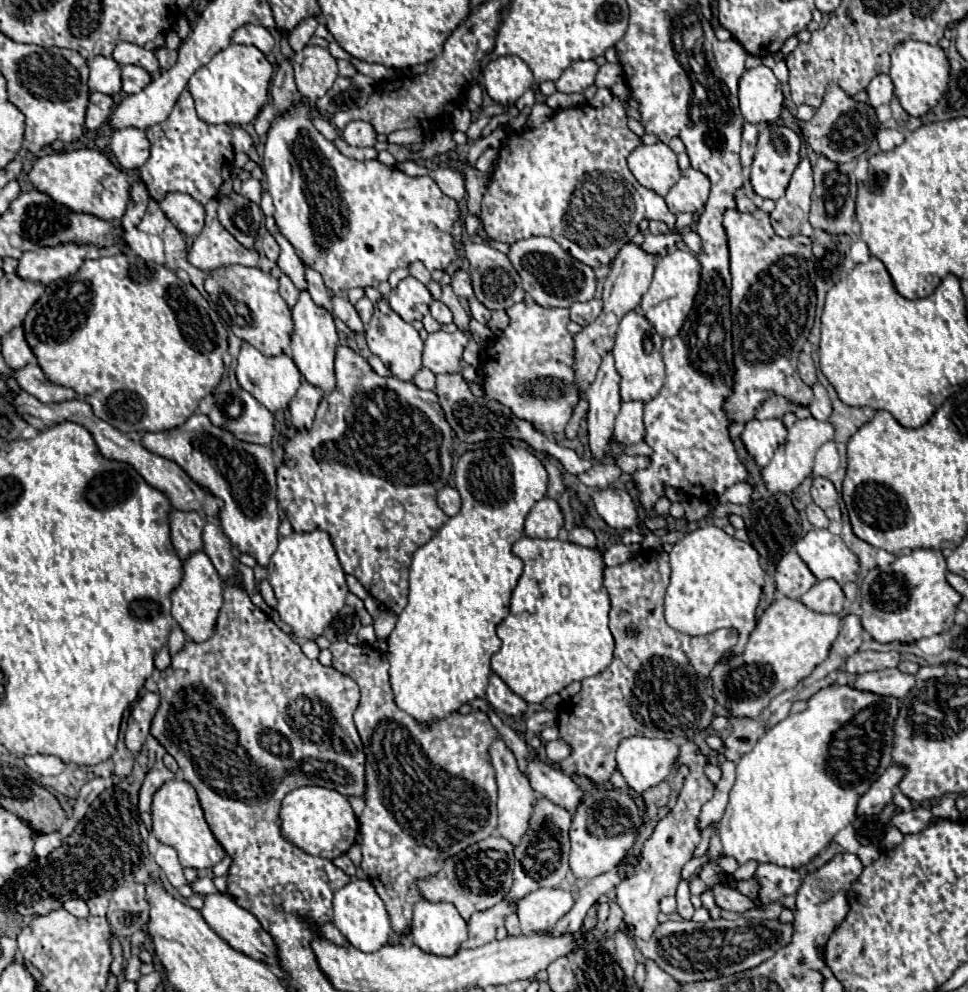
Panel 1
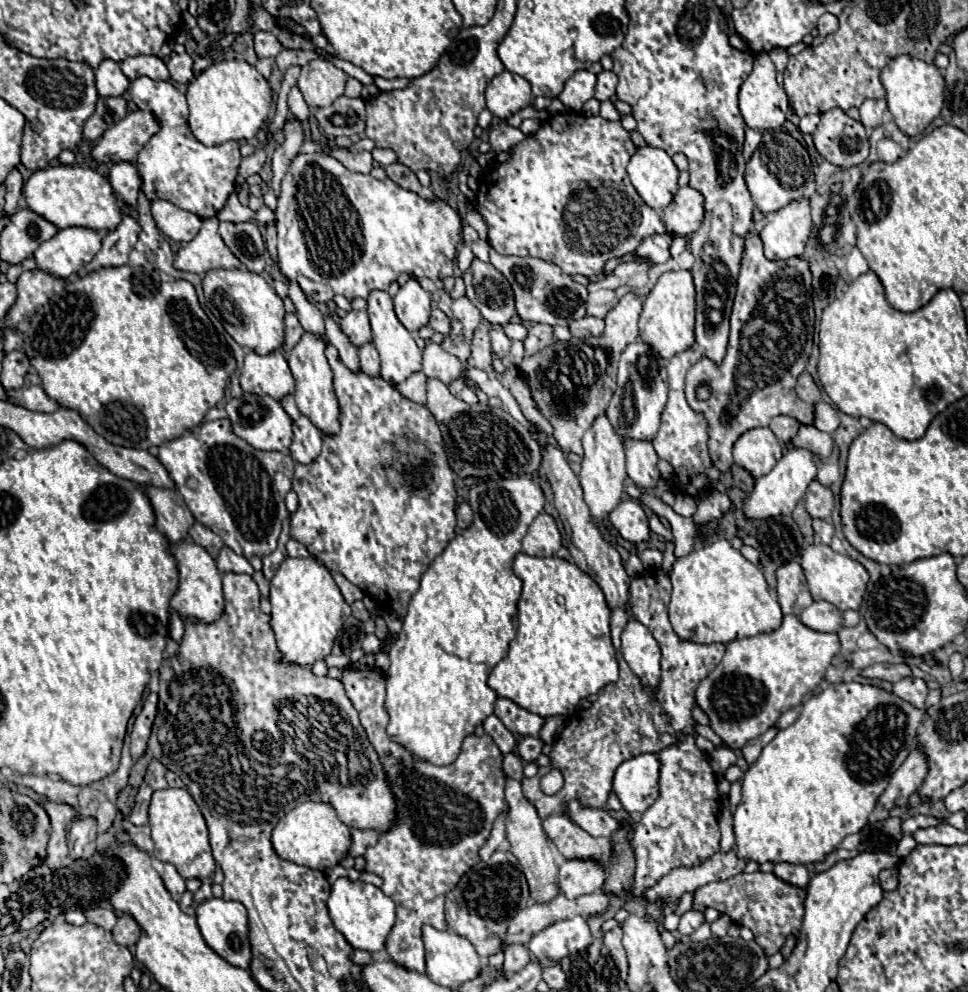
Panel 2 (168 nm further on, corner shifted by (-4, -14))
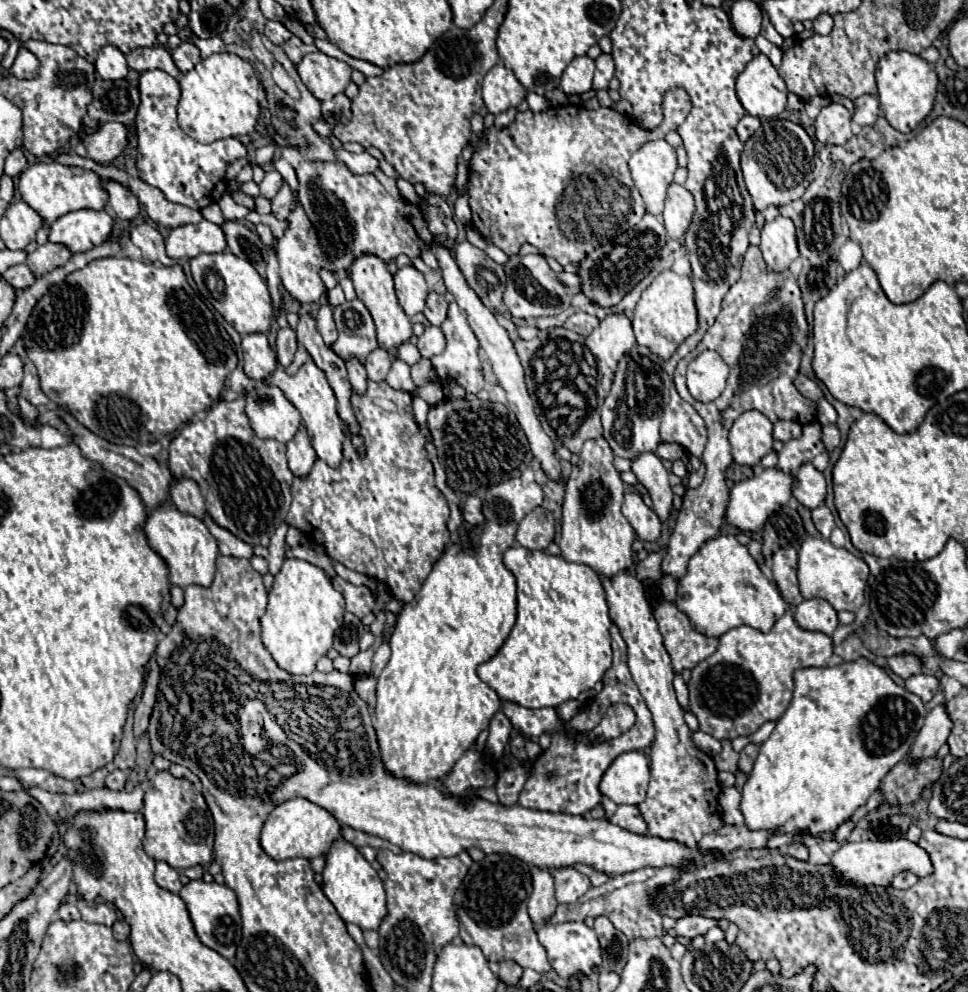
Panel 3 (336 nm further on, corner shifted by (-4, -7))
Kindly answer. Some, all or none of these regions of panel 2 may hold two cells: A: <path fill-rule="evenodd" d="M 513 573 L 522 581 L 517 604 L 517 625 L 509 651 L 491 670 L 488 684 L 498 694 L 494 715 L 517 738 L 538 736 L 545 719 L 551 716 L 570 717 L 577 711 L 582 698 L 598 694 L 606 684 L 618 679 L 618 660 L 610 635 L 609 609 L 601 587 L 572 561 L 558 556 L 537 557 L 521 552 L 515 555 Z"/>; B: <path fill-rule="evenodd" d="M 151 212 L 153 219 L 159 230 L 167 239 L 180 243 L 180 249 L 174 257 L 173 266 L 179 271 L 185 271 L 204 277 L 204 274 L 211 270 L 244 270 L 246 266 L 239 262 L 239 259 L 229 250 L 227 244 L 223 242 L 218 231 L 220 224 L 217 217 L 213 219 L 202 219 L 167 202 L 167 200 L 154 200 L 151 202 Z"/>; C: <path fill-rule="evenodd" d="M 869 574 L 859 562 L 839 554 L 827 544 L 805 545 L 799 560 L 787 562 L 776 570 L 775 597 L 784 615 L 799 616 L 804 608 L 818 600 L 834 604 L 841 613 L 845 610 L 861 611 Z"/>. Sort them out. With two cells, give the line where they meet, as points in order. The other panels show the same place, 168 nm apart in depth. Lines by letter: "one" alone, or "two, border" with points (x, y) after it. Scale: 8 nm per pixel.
A: two, border (498, 697), (508, 697), (544, 719)
B: two, border (202, 219), (197, 233), (188, 242), (181, 244)
C: two, border (799, 560), (798, 562), (813, 601)

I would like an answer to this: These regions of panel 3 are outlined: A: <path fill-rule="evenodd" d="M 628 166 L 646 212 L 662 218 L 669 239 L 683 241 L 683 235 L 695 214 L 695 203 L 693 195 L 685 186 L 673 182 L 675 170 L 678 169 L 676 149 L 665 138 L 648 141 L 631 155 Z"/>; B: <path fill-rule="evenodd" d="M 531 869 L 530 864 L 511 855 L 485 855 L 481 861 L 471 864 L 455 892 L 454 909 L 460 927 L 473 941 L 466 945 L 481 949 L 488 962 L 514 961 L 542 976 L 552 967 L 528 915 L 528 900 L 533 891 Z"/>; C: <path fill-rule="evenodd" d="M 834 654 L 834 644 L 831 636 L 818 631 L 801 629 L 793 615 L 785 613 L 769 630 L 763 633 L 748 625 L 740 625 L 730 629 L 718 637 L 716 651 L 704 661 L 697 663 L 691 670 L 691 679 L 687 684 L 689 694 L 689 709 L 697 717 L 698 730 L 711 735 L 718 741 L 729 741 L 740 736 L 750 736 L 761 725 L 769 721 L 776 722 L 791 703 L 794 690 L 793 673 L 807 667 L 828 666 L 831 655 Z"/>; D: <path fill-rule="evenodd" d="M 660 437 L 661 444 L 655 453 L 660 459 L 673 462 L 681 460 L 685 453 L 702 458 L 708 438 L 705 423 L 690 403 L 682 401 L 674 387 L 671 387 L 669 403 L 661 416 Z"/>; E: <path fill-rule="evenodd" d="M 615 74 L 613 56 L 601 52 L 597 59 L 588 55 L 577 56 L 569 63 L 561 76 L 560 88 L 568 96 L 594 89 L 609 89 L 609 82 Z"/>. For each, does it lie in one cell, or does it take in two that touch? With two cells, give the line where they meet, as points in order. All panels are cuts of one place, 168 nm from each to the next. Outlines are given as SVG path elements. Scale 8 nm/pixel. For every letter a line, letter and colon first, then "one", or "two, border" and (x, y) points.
A: two, border (672, 181), (665, 192), (661, 216)
B: one
C: one
D: two, border (661, 442), (674, 441), (686, 452)
E: two, border (594, 59), (593, 74), (592, 88)

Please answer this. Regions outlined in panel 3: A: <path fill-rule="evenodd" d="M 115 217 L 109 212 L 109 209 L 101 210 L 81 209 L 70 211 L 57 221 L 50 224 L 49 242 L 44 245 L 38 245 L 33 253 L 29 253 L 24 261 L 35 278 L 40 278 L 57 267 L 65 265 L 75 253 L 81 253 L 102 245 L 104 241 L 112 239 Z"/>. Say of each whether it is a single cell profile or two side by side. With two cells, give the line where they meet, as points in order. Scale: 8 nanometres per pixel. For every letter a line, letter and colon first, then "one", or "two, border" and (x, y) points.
A: two, border (49, 241), (64, 244), (74, 253)

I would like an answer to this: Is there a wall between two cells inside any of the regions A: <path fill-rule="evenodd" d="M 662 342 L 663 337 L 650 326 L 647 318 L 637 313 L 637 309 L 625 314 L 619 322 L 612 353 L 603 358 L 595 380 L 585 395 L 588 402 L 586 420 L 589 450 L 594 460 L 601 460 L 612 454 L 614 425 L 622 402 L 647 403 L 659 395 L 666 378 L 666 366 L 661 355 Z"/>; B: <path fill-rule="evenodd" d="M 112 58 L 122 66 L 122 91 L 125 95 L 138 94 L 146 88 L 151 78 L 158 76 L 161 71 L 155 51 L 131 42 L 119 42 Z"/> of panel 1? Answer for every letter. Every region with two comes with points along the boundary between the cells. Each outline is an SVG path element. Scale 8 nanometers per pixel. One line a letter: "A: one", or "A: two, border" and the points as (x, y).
A: two, border (612, 353), (614, 368), (619, 378), (619, 396), (622, 401)
B: two, border (122, 66), (125, 64), (140, 65), (151, 77)

